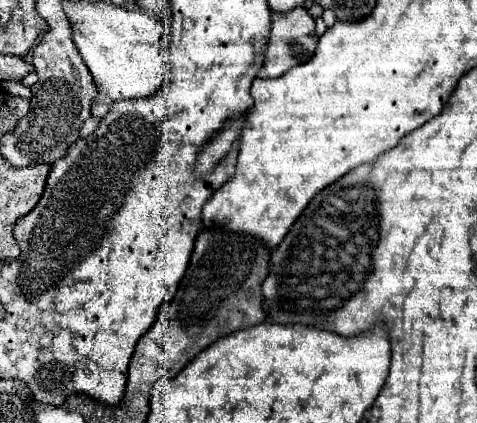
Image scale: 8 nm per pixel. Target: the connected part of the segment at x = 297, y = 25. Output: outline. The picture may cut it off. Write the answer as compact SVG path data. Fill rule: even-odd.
M294 8L286 16L274 14L274 24L270 30L270 40L266 46L266 62L260 68L258 76L260 78L278 78L290 68L304 64L306 60L312 58L316 50L316 28L314 28L314 18L306 8Z

